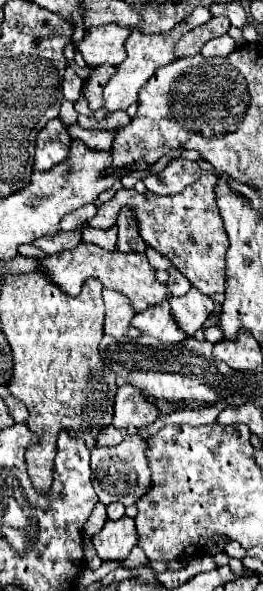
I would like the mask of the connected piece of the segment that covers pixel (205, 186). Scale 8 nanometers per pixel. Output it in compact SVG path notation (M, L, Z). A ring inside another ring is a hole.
M203 173L193 185L185 187L177 195L155 195L151 191L139 195L135 189L119 189L115 197L97 207L95 217L87 221L89 227L109 229L115 225L119 209L129 205L139 217L139 229L143 241L165 255L177 271L181 271L193 287L205 295L225 293L225 253L229 247L223 219L217 209L215 191L217 175Z

